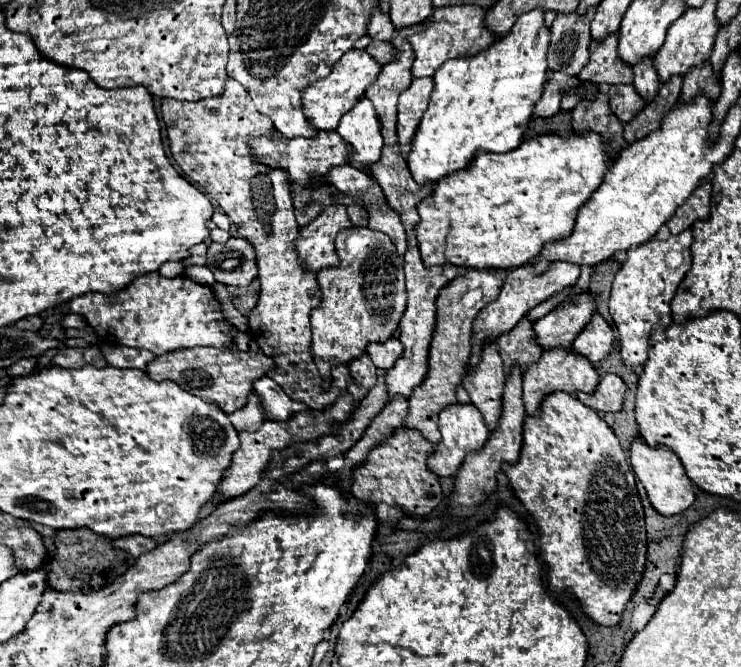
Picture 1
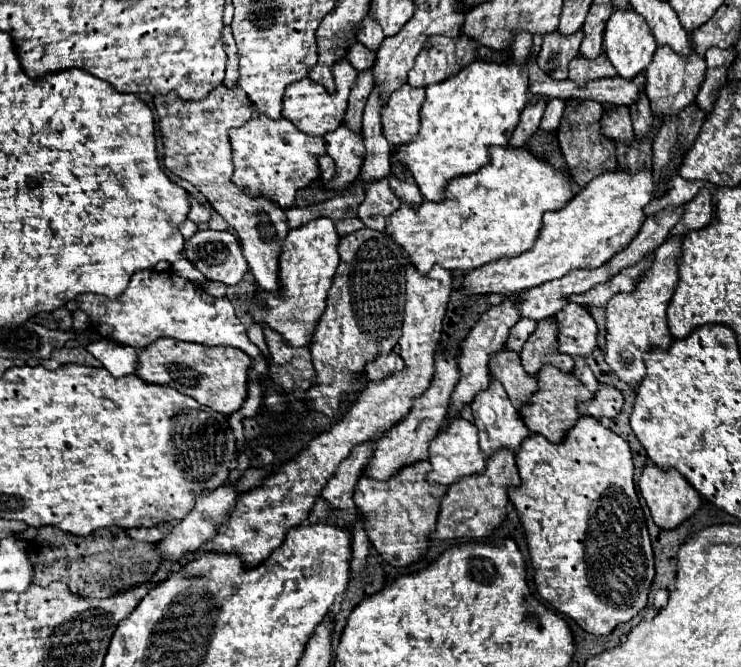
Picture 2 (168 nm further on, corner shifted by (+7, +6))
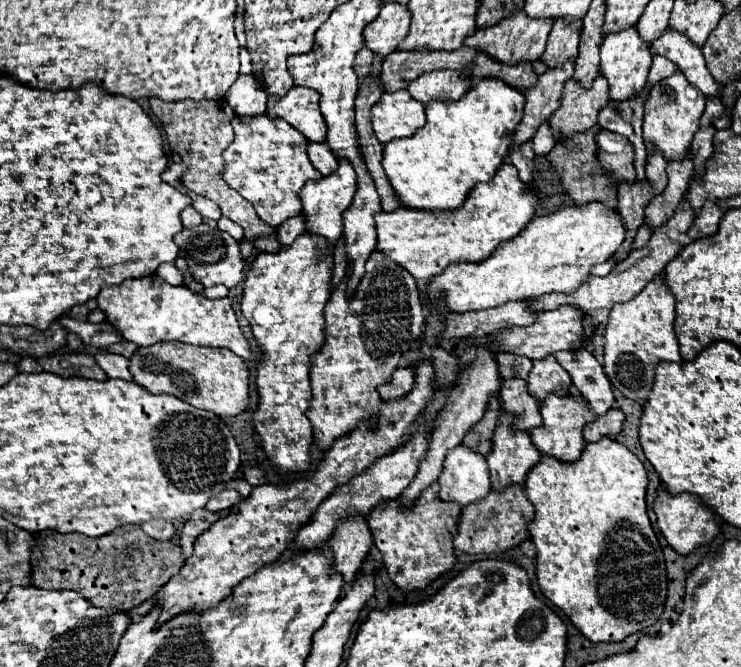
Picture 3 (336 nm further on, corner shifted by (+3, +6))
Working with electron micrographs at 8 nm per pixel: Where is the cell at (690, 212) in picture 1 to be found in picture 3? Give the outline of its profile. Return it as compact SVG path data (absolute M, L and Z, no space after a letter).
M705 201L701 213L695 217L691 229L687 231L687 235L691 239L701 239L701 237L709 237L717 231L717 225L723 217L723 211L717 207L715 201Z

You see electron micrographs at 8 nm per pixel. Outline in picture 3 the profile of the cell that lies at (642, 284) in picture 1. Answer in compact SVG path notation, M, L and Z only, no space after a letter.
M663 275L653 277L645 289L629 303L615 305L609 313L605 331L605 363L603 369L609 381L629 399L645 403L653 385L653 371L659 361L681 363L679 343L673 331L675 297L667 289Z

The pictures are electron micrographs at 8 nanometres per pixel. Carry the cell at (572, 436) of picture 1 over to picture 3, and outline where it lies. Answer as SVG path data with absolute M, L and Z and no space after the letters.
M611 437L587 443L581 457L571 463L543 455L527 473L525 493L535 507L535 517L529 521L529 535L537 547L537 581L541 593L595 643L623 641L631 633L645 631L663 613L667 595L665 561L647 517L645 491L647 471L643 463Z

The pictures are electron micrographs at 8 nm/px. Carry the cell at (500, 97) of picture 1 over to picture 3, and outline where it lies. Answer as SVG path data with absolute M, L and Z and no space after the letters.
M491 77L477 81L477 85L473 85L457 101L429 101L425 105L427 111L425 127L421 127L411 137L393 139L383 147L383 169L401 203L405 207L429 211L445 211L461 207L467 193L477 183L493 179L497 167L507 157L509 149L513 147L513 129L519 125L523 117L523 105L525 105L523 91Z

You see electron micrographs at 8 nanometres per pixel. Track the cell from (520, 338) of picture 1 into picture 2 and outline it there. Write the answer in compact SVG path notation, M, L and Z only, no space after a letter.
M507 349L497 353L497 357L493 357L493 365L489 373L493 379L497 379L505 387L511 403L517 409L527 405L531 395L537 391L537 379L527 375L525 369L521 367L519 355L509 353Z

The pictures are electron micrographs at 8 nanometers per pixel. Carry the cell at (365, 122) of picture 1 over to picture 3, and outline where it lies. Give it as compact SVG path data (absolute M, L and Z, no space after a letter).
M339 159L339 169L331 173L329 177L321 177L319 181L307 181L301 189L301 201L303 201L303 215L307 219L307 231L315 235L323 235L333 245L343 231L343 211L351 205L353 195L357 191L357 173L351 163L345 159Z

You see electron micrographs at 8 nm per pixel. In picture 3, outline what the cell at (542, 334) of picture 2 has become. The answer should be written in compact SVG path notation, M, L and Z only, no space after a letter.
M547 355L545 359L533 361L533 369L527 377L527 385L529 385L529 391L533 393L533 397L543 401L549 393L567 395L569 387L571 387L571 377L557 363L557 359L553 355Z

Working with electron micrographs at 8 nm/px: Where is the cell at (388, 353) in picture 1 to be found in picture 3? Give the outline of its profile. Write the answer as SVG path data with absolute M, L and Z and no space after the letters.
M397 367L393 371L393 377L389 383L379 385L379 395L383 399L391 399L391 397L403 397L405 393L411 391L413 385L413 371L409 367Z

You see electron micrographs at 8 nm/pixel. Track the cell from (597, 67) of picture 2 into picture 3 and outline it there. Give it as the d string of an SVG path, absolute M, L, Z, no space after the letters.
M597 75L591 89L583 89L583 85L577 81L577 79L569 79L565 83L565 89L563 89L563 97L561 97L561 107L551 115L549 123L555 131L555 137L557 139L565 139L565 137L571 137L573 133L577 131L587 131L591 129L593 125L597 125L597 113L601 107L605 107L609 103L609 87L607 87L607 81L603 75Z

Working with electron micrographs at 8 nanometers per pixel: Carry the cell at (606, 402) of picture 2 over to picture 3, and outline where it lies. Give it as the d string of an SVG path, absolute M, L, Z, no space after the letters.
M609 409L605 415L587 423L587 427L583 429L585 441L597 441L597 437L601 437L601 435L615 437L623 427L623 419L625 419L625 415L621 409Z

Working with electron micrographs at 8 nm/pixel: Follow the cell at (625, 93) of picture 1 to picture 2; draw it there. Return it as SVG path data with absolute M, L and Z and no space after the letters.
M617 107L615 111L603 113L603 117L601 117L601 133L607 139L621 141L621 143L629 145L635 139L629 109L627 107Z

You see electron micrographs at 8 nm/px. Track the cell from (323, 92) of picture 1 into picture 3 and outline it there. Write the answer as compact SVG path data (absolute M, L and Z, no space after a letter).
M293 87L285 97L269 97L267 115L285 119L297 127L309 141L325 141L327 125L319 111L319 93L309 87Z

